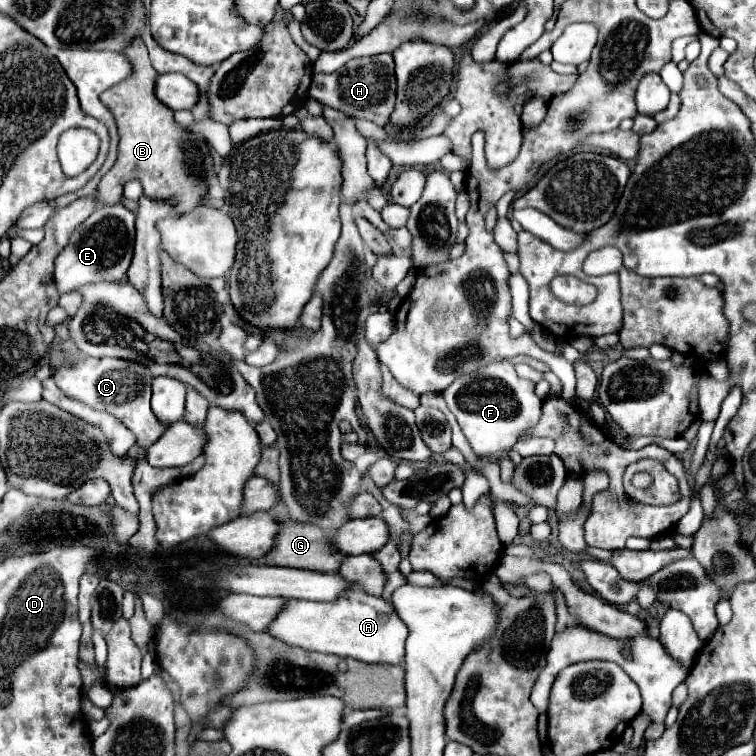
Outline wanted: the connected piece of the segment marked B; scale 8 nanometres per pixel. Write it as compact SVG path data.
M132 39L132 47L124 51L128 63L132 63L130 79L116 83L100 95L102 103L112 111L120 135L118 159L110 173L106 173L96 191L98 205L120 203L124 184L138 179L144 185L144 193L150 199L176 199L176 213L188 213L200 205L200 199L206 195L206 175L212 171L212 159L204 155L206 143L190 139L190 133L174 123L172 109L164 107L154 97L154 79L156 71L150 65L148 51L142 39Z

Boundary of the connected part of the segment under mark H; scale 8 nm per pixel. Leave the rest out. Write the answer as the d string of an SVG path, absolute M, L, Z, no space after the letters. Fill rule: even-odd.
M390 55L368 57L366 67L358 67L356 71L334 71L334 73L316 73L312 77L312 85L308 95L318 99L322 105L344 111L350 117L368 119L380 127L388 123L388 117L394 109L396 101L396 77L394 77L394 61Z

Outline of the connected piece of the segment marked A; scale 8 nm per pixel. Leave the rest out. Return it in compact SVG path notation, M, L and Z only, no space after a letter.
M348 591L336 603L324 601L286 601L276 619L266 629L268 635L282 643L304 647L306 651L352 657L364 663L400 665L404 659L404 641L408 627L382 597L372 597L364 591Z

